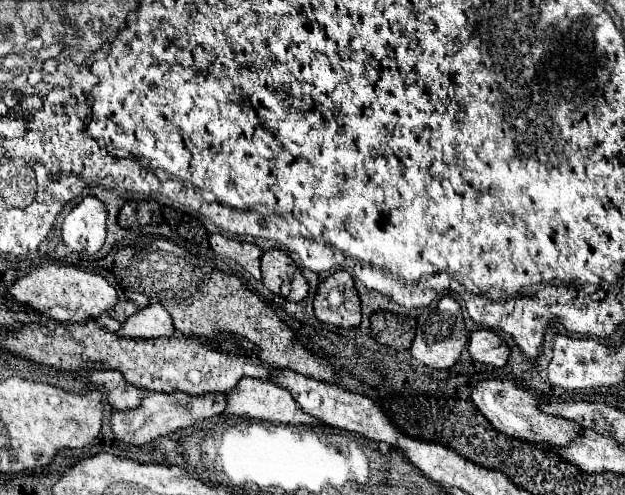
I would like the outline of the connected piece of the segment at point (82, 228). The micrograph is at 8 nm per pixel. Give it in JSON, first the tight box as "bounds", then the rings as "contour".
{"bounds":[63,197,107,253],"contour":[[[85,197],[63,221],[63,241],[71,251],[97,253],[107,235],[107,207],[97,197]]]}

